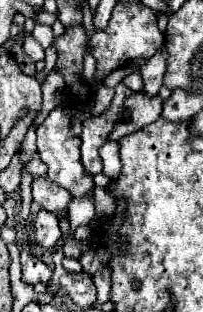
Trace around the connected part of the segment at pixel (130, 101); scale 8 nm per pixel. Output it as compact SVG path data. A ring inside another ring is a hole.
M133 93L123 101L123 111L115 123L115 129L109 133L111 141L119 141L125 135L131 135L145 125L157 121L161 117L163 101L159 95Z

